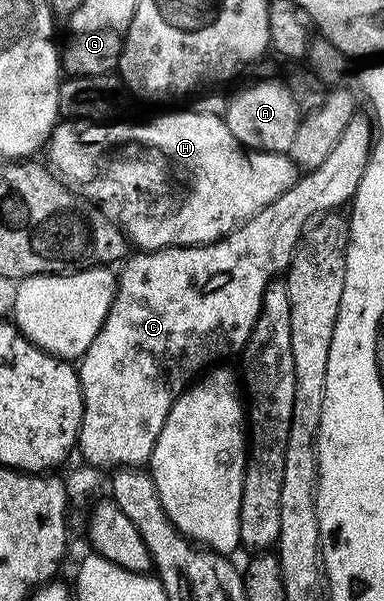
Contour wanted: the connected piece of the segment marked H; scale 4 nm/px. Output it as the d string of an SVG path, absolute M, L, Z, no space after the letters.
M190 110L190 112L161 112L158 116L147 117L146 120L125 119L121 118L116 122L82 122L77 118L62 119L53 127L53 132L49 136L47 146L52 148L53 152L47 156L47 164L62 181L70 180L73 184L92 184L93 186L98 183L100 178L97 160L101 160L101 157L105 156L105 152L109 152L109 144L121 144L121 140L129 140L129 144L125 144L125 148L133 148L133 144L137 144L137 148L145 148L145 152L149 152L149 156L145 156L145 164L149 164L149 172L161 172L161 184L165 184L165 188L169 188L169 192L173 192L173 196L161 196L161 200L165 200L165 204L177 204L177 208L137 208L137 212L117 212L117 216L121 216L119 227L125 233L128 243L132 247L134 244L134 249L142 252L154 252L160 248L196 248L198 244L214 244L215 241L223 239L229 233L241 227L246 220L251 219L255 214L259 214L259 210L271 206L271 202L275 202L275 198L279 198L279 194L291 190L291 186L296 184L299 179L299 169L288 154L284 152L262 152L246 148L245 145L237 141L235 134L231 134L231 130L225 125L224 119L216 112L198 112L196 110Z

